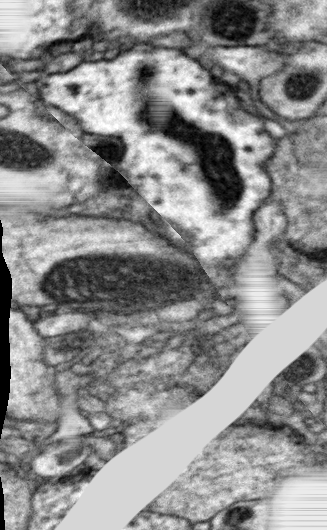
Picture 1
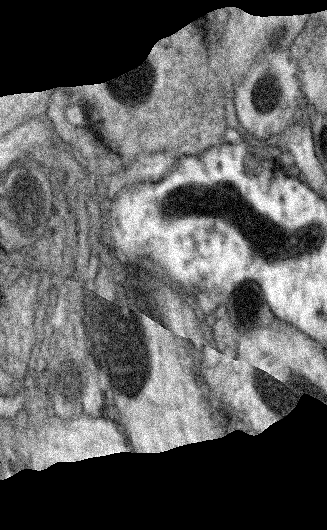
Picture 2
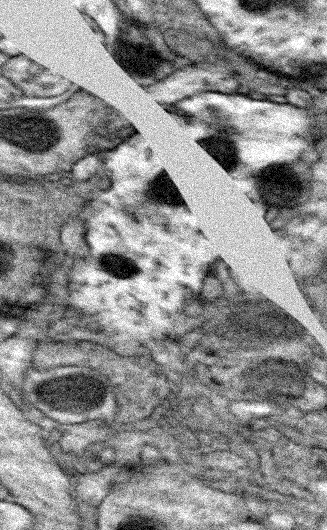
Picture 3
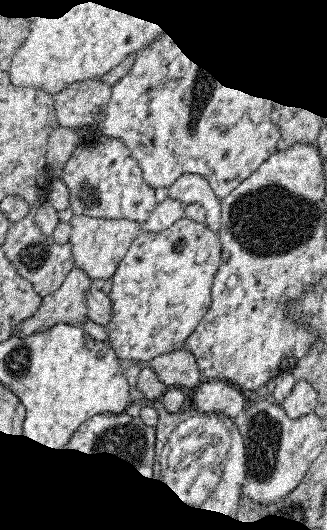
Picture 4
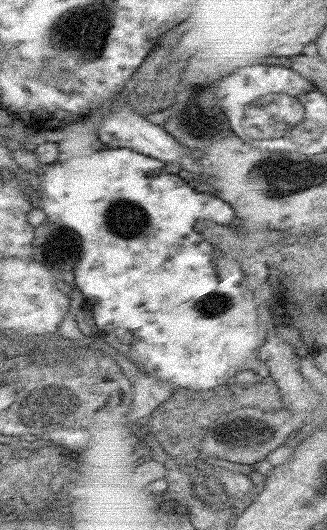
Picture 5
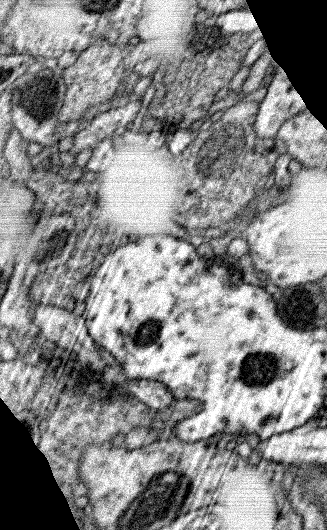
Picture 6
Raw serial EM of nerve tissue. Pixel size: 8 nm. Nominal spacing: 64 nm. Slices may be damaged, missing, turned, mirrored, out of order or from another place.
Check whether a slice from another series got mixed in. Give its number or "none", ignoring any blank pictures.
4

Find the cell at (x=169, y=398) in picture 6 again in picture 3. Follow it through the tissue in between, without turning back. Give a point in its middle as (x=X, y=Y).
(x=72, y=238)

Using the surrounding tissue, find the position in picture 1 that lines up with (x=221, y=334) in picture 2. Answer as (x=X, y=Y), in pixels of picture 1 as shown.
(x=99, y=208)

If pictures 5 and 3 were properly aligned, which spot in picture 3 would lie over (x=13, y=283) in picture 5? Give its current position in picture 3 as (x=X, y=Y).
(x=326, y=223)

